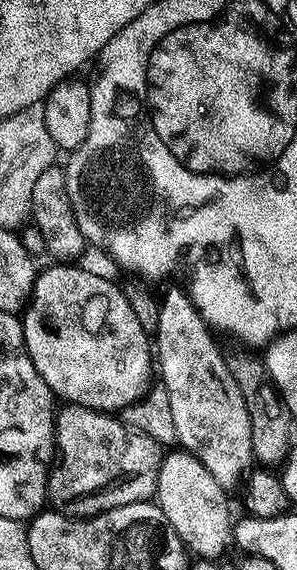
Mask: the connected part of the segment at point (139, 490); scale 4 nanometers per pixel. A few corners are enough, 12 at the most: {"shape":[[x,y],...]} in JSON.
{"shape":[[112,414],[55,415],[52,510],[156,496],[162,445]]}

